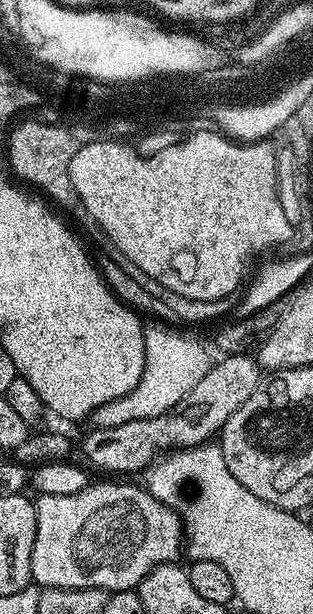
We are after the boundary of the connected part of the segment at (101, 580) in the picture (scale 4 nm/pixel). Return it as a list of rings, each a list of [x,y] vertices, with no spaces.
[[[107,481],[111,483],[90,482],[79,493],[70,493],[68,497],[51,497],[50,495],[37,495],[35,502],[37,505],[37,529],[35,531],[35,549],[31,553],[31,573],[33,574],[33,583],[38,588],[47,587],[98,587],[107,592],[114,591],[132,591],[137,588],[155,569],[164,563],[172,563],[180,556],[183,551],[183,520],[177,512],[171,510],[167,505],[163,505],[156,497],[145,490],[144,486],[133,484],[133,481]]]

